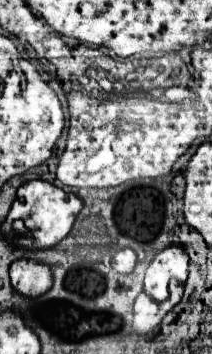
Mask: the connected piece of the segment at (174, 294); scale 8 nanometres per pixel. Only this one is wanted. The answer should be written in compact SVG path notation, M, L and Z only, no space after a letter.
M174 285L170 291L170 299L164 303L152 301L146 293L140 293L134 303L134 331L138 335L146 335L160 325L164 315L182 299L182 285Z

